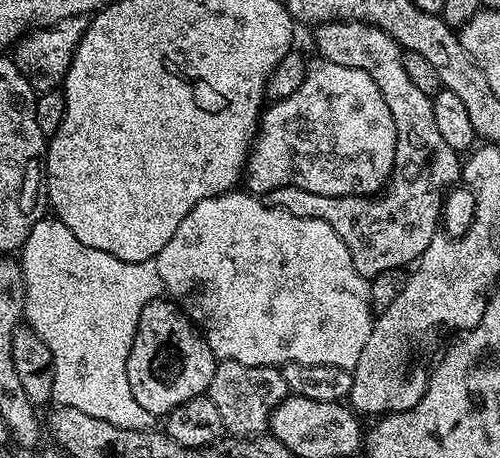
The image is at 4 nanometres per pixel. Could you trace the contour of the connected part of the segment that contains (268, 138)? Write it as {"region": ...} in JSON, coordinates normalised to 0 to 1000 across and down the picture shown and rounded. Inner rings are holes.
{"region":[[[644,133],[630,151],[628,144],[614,148],[608,181],[600,181],[576,216],[546,223],[526,245],[516,266],[516,295],[492,347],[490,410],[502,424],[528,426],[564,404],[590,404],[608,417],[648,426],[648,417],[692,417],[704,404],[728,404],[736,408],[736,426],[748,426],[770,406],[774,395],[764,382],[724,386],[724,395],[704,400],[640,400],[640,308],[740,308],[736,338],[748,330],[744,338],[760,360],[740,378],[764,378],[776,373],[776,365],[788,365],[792,277],[784,269],[784,242],[776,242],[760,190],[752,190],[748,175],[728,155],[662,133]],[[764,347],[772,356],[764,356]]]}

